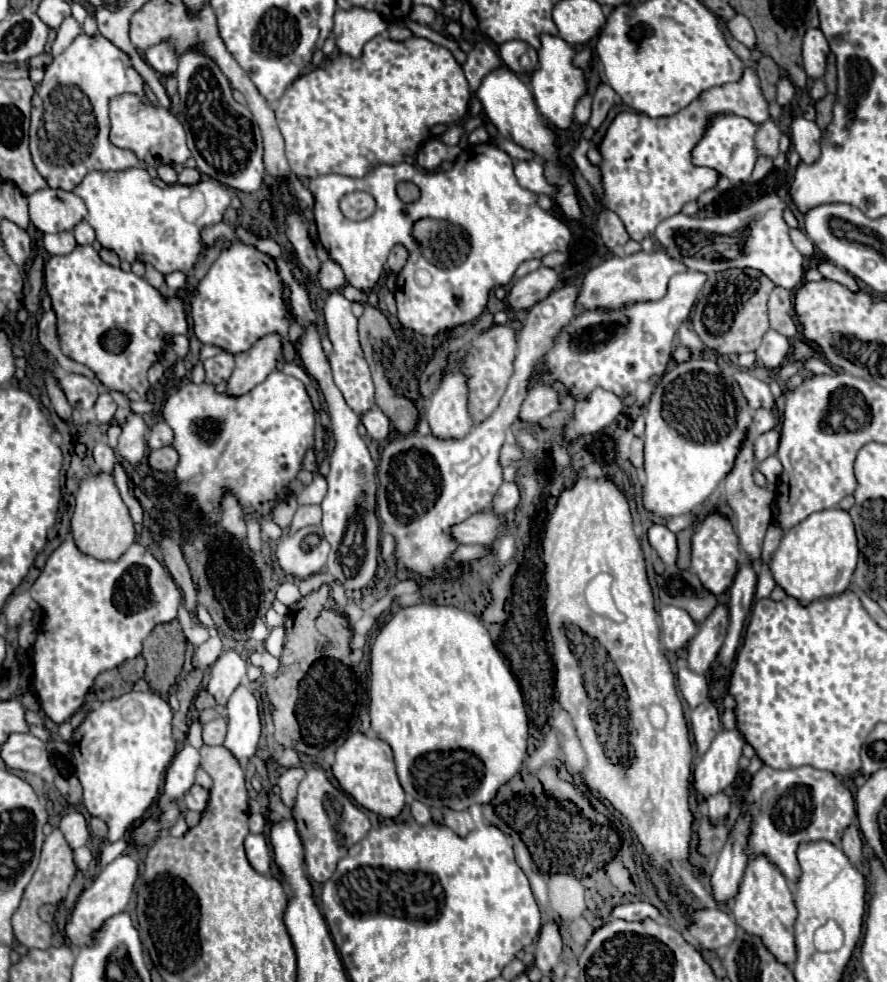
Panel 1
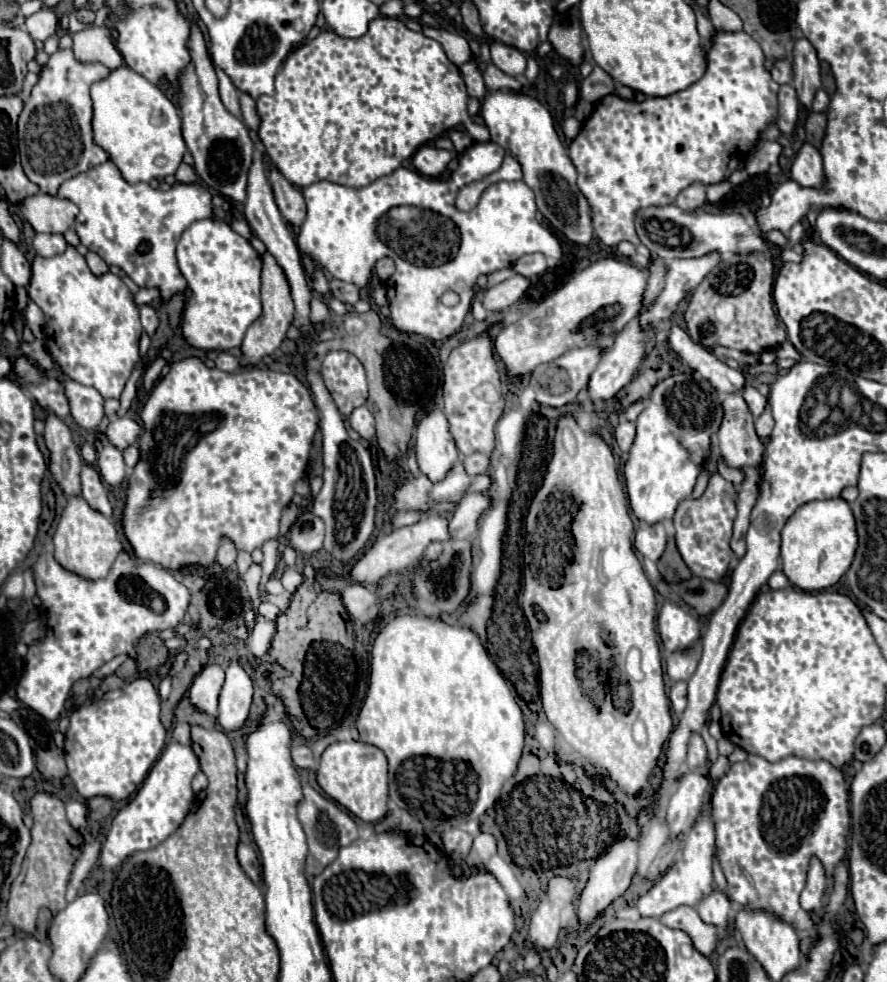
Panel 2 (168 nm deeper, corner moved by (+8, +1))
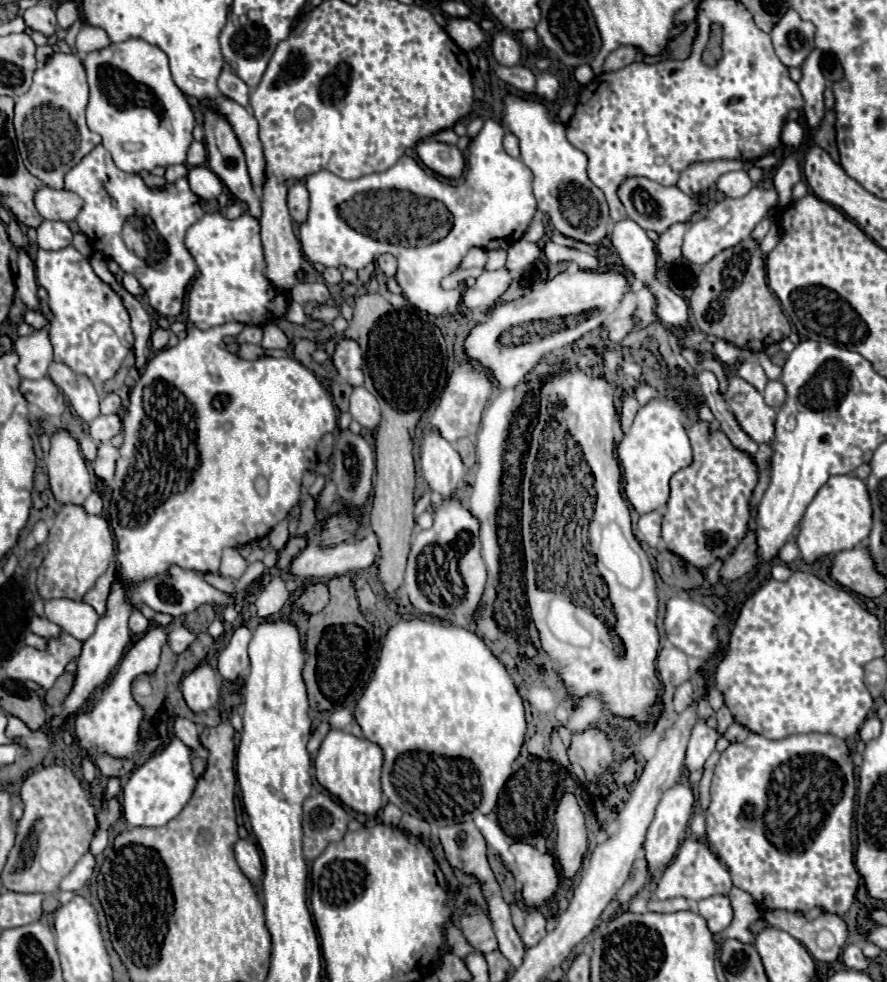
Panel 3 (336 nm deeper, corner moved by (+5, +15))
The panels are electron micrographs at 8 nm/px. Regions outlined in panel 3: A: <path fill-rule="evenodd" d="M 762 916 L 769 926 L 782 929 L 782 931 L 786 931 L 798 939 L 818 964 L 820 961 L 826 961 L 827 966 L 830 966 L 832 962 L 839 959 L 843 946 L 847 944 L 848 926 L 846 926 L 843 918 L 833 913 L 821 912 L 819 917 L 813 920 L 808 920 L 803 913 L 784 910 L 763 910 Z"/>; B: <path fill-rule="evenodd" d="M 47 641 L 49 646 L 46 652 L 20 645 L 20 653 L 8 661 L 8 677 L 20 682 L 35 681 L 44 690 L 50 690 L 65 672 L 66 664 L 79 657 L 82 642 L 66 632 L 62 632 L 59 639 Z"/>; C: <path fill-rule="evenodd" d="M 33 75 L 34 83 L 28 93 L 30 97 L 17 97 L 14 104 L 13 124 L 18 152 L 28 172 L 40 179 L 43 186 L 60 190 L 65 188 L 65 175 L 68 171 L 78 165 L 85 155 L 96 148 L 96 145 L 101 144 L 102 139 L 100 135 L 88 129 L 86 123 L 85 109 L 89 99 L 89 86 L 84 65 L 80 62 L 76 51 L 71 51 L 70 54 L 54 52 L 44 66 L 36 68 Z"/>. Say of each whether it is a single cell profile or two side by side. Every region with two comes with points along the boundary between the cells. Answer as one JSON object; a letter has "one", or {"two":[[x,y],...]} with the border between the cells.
{"A":"one","B":"one","C":"one"}

